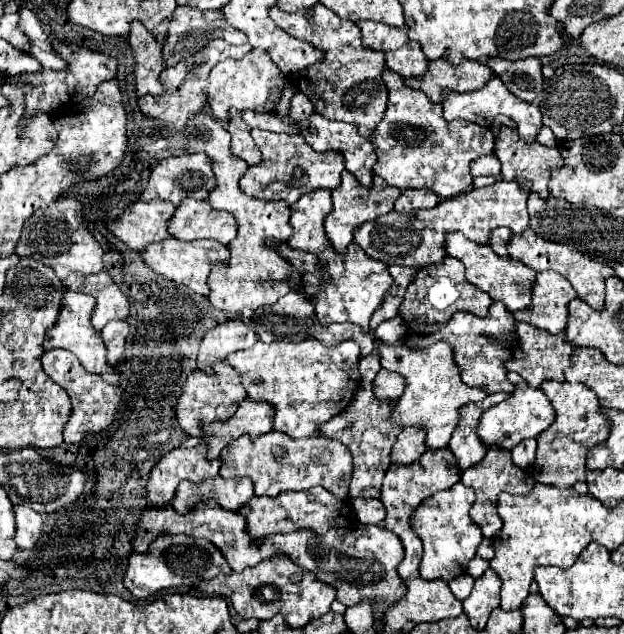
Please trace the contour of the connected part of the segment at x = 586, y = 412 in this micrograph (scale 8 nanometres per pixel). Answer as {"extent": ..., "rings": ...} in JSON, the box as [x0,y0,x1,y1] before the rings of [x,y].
{"extent":[530,381,608,489],"rings":[[[544,381],[540,385],[544,395],[550,399],[556,419],[554,427],[548,427],[542,435],[538,435],[536,461],[530,467],[530,475],[538,483],[546,483],[558,489],[568,489],[578,481],[586,481],[586,451],[592,445],[602,443],[608,437],[608,419],[600,413],[598,399],[594,391],[590,391],[582,383],[558,383]]]}

